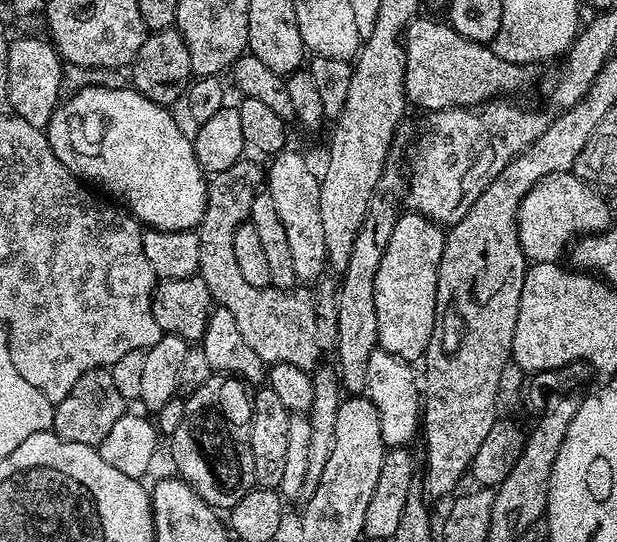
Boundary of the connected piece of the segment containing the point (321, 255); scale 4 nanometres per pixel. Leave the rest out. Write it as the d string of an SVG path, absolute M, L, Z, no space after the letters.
M285 148L271 159L266 166L266 192L278 208L282 228L286 228L286 241L290 243L290 257L294 259L294 272L304 284L312 284L323 270L326 270L328 253L326 236L322 232L320 211L320 180L317 171L308 167L308 162L296 150Z

